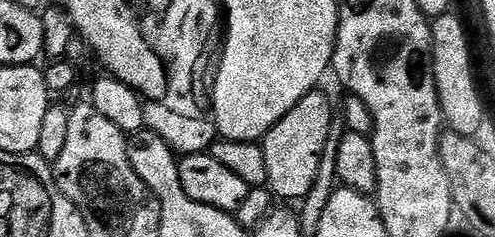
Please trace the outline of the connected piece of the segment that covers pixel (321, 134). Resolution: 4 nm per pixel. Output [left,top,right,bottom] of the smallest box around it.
[261,91,332,203]

